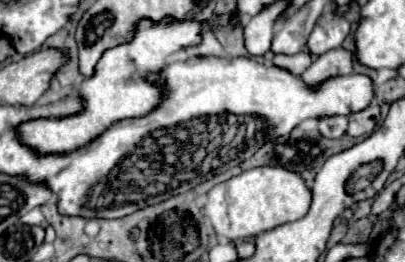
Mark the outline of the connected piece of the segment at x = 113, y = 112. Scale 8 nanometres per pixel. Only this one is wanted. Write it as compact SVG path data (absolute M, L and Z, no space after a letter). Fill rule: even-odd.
M143 20L137 26L135 38L129 44L121 44L105 52L97 64L95 76L83 80L79 94L85 98L85 112L81 112L81 116L71 116L65 120L29 120L19 126L21 140L41 154L71 152L73 148L93 140L93 136L101 134L105 128L109 128L109 124L117 120L145 116L145 112L151 112L157 106L157 100L161 100L161 90L147 84L143 76L147 72L159 72L165 66L165 58L169 54L181 50L183 46L199 44L201 30L203 24L199 22L163 20L161 24L149 24L149 20Z

